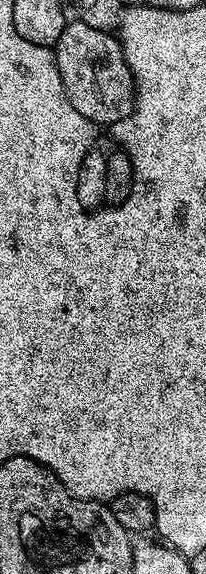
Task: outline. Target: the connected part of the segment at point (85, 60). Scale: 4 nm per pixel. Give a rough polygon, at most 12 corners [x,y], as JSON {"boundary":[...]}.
{"boundary":[[67,21],[52,47],[72,108],[95,124],[132,98],[119,39]]}

